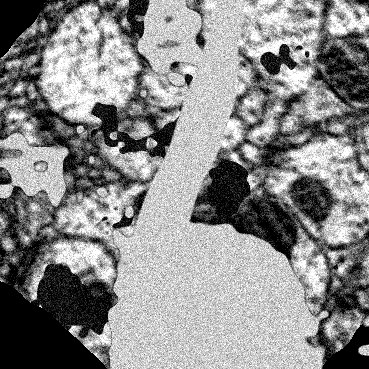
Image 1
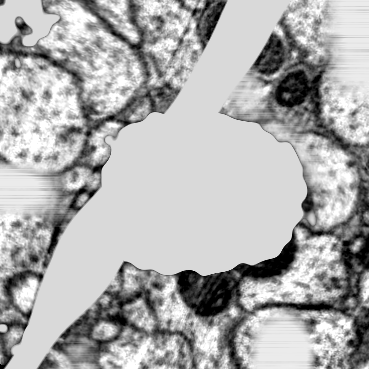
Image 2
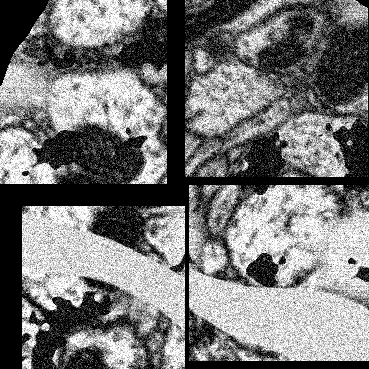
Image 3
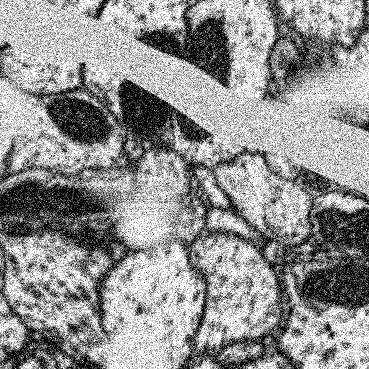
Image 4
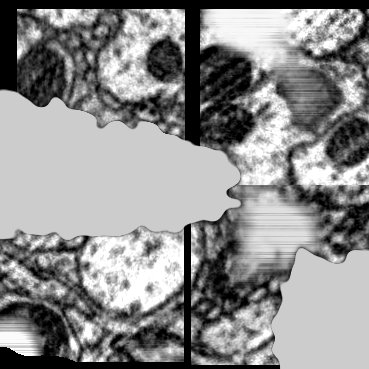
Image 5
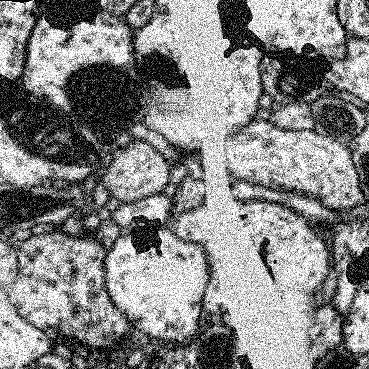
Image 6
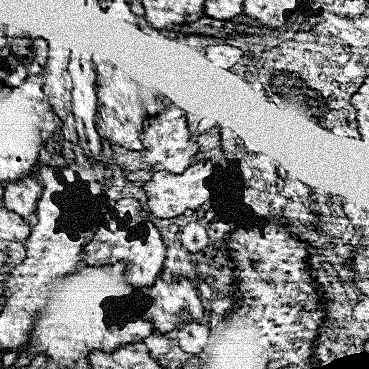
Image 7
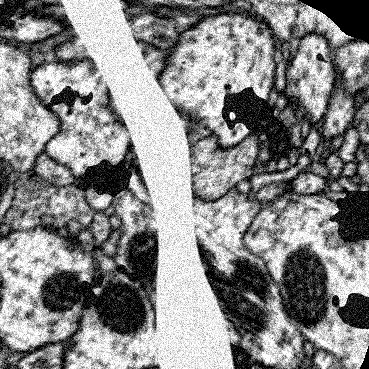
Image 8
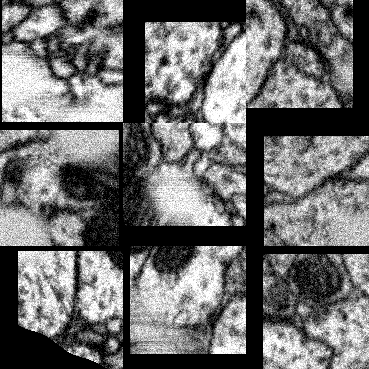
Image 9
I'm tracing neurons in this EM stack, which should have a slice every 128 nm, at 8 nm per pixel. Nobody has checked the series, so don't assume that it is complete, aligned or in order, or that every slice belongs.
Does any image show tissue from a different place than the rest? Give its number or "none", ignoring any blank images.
7

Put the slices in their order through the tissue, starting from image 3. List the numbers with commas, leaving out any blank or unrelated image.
3, 4, 6, 2, 9, 1, 5, 8

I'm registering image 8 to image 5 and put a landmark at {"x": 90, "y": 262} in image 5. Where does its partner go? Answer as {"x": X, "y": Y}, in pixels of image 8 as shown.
{"x": 202, "y": 49}

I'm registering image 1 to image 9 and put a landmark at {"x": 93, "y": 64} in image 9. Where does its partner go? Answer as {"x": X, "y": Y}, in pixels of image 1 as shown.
{"x": 49, "y": 219}

